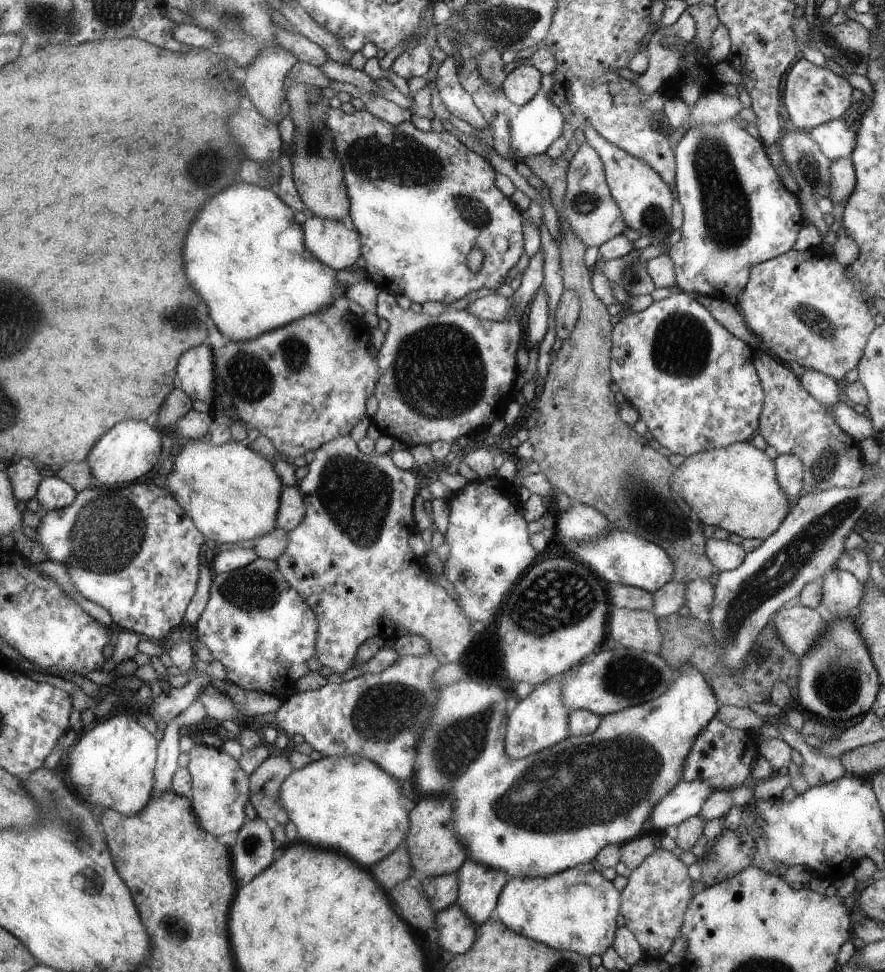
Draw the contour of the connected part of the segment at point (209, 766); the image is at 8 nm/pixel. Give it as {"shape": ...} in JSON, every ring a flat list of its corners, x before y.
{"shape":[[200,742,189,753,187,769,194,779,190,799,199,818,200,826,216,836,238,832,246,822,244,806,249,801,249,776,222,748]]}

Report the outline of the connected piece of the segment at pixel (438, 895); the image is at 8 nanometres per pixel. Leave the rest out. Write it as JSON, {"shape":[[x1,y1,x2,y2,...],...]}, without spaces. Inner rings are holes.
{"shape":[[456,873,426,877,422,880,427,897,431,900,436,912,446,909,458,902,460,894,459,876]]}

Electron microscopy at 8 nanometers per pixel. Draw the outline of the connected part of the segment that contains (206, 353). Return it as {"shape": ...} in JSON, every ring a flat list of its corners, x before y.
{"shape":[[204,342,192,347,179,358,177,385,191,398,214,403,214,358]]}

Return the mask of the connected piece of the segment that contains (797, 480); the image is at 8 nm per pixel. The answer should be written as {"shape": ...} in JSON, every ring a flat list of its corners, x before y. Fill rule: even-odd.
{"shape":[[779,454,774,461,781,487,788,494,789,502,794,504,798,500,802,488,804,488,805,468,803,462,793,454]]}

